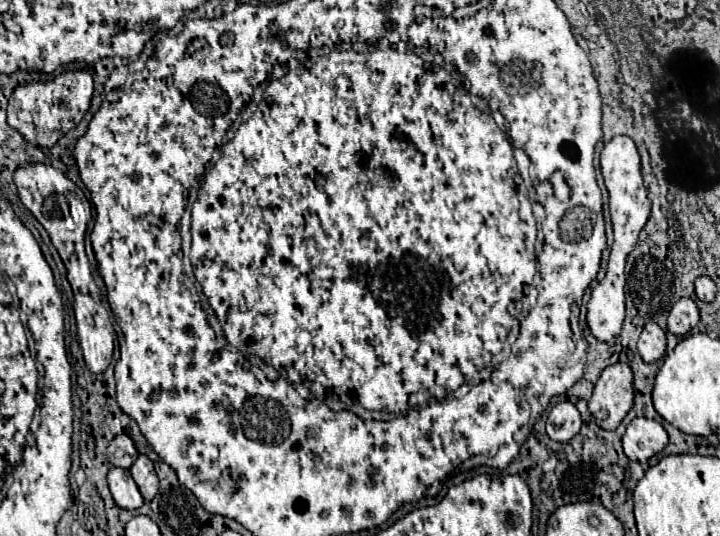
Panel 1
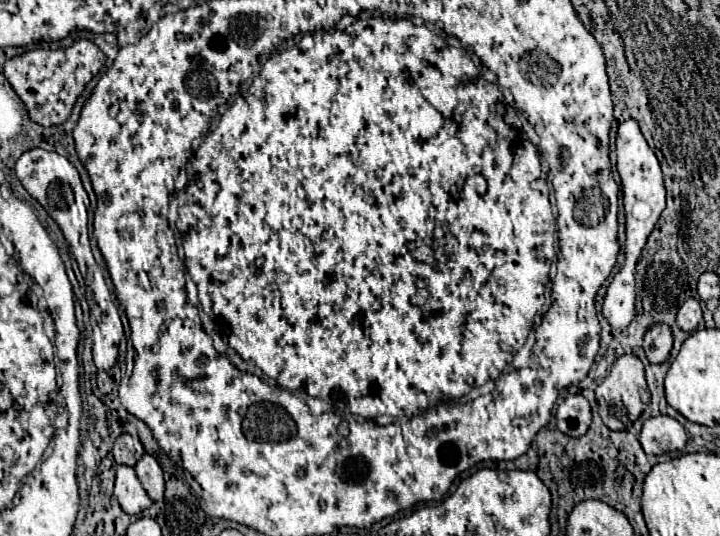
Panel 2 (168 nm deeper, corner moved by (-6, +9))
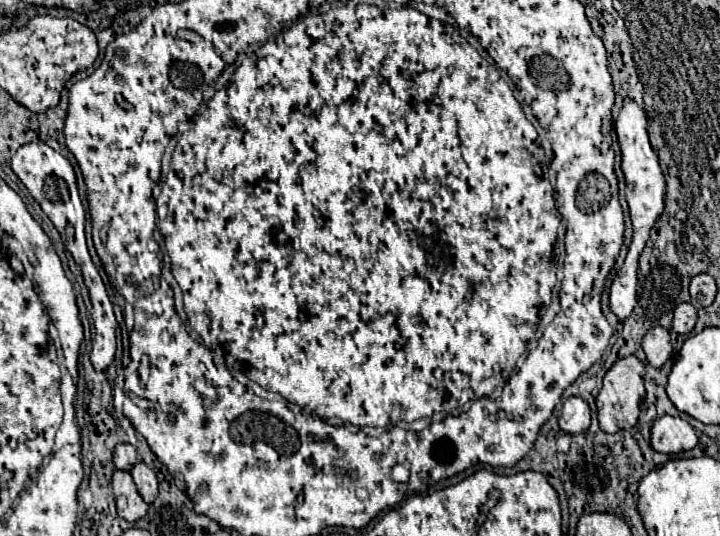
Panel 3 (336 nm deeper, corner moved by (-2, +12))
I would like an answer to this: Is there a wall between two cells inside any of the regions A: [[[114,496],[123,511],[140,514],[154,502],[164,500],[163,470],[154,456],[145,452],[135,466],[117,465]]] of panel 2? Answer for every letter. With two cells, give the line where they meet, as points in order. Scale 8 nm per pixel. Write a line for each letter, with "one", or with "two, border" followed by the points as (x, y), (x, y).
A: two, border (134, 466), (136, 477), (146, 493), (154, 501)

